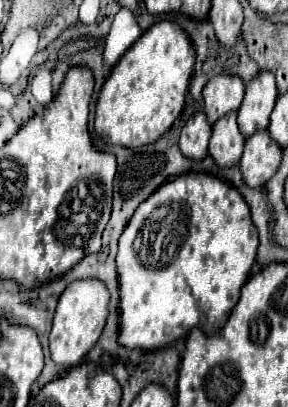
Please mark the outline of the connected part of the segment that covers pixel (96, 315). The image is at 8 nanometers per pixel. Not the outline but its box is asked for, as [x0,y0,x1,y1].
[50,279,110,369]

